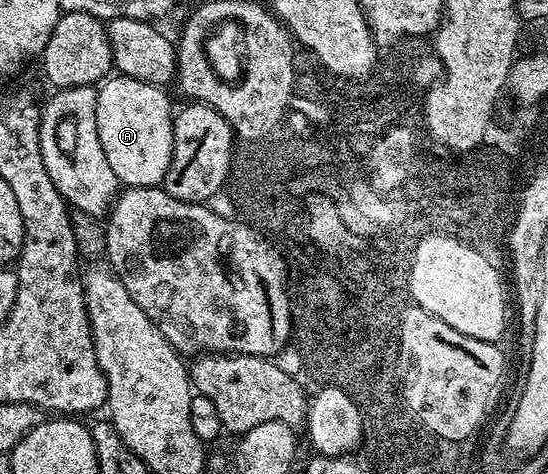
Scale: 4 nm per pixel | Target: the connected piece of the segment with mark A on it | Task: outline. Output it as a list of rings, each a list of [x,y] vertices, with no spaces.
[[[121,75],[103,80],[98,89],[96,131],[100,147],[104,147],[104,155],[123,186],[158,187],[165,182],[172,159],[174,118],[170,101],[162,93],[159,86]]]

